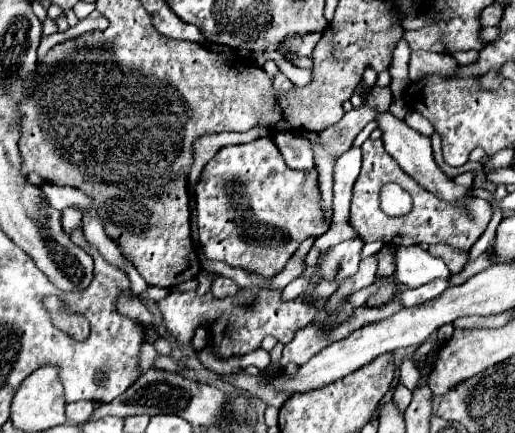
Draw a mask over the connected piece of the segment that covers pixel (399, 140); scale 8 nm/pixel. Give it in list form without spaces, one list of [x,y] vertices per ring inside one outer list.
[[[389,111],[381,113],[377,117],[379,121],[379,129],[383,129],[383,143],[385,143],[385,151],[399,163],[399,167],[409,173],[409,177],[413,177],[423,189],[427,189],[429,193],[433,193],[435,197],[443,199],[443,201],[461,201],[471,197],[471,189],[465,189],[461,185],[455,185],[441,169],[439,165],[433,161],[433,151],[431,151],[431,139],[417,133],[415,129],[411,129],[409,125],[405,125],[405,121],[393,117]]]

